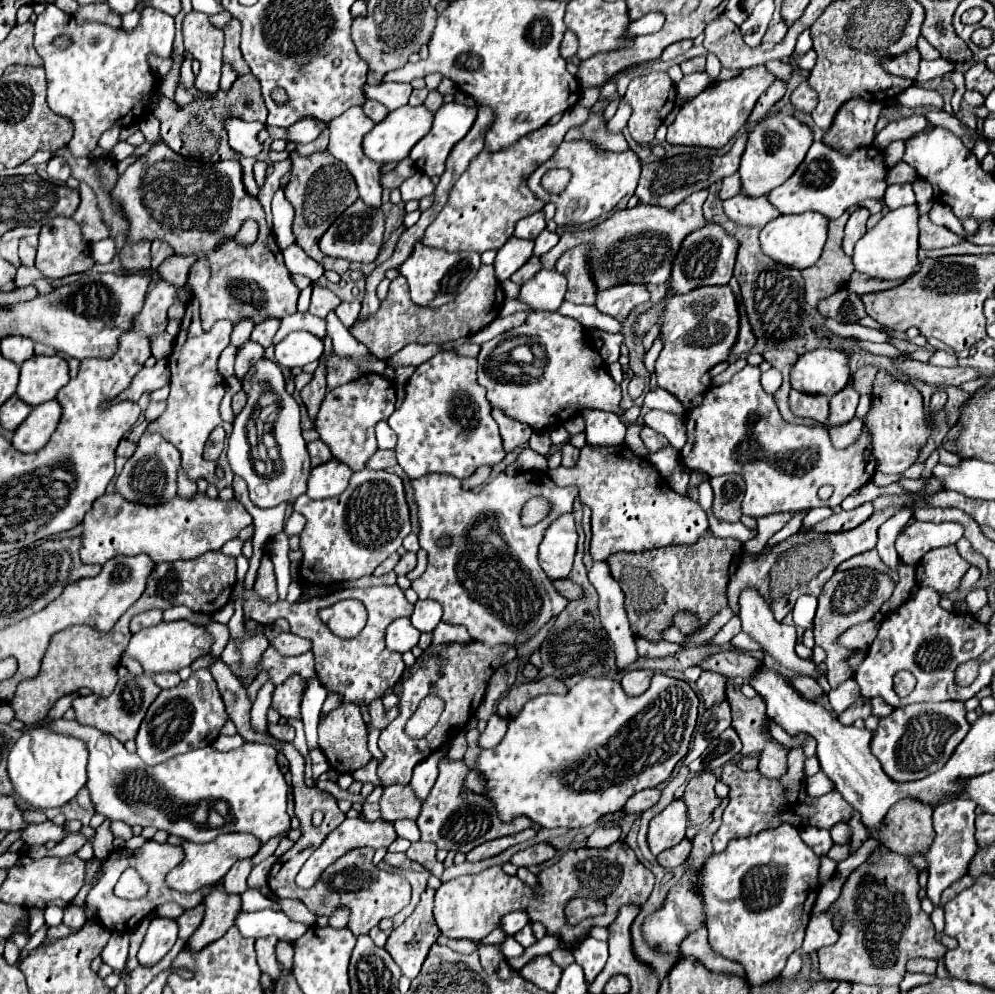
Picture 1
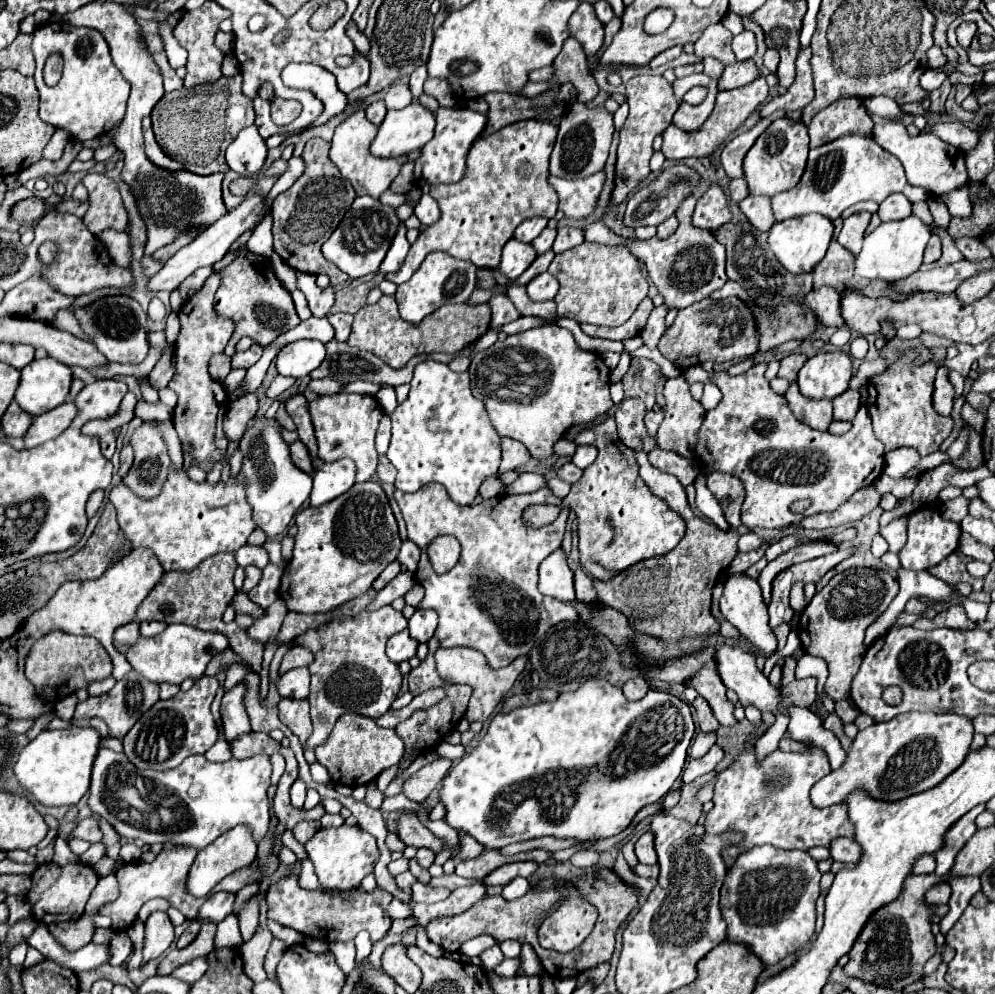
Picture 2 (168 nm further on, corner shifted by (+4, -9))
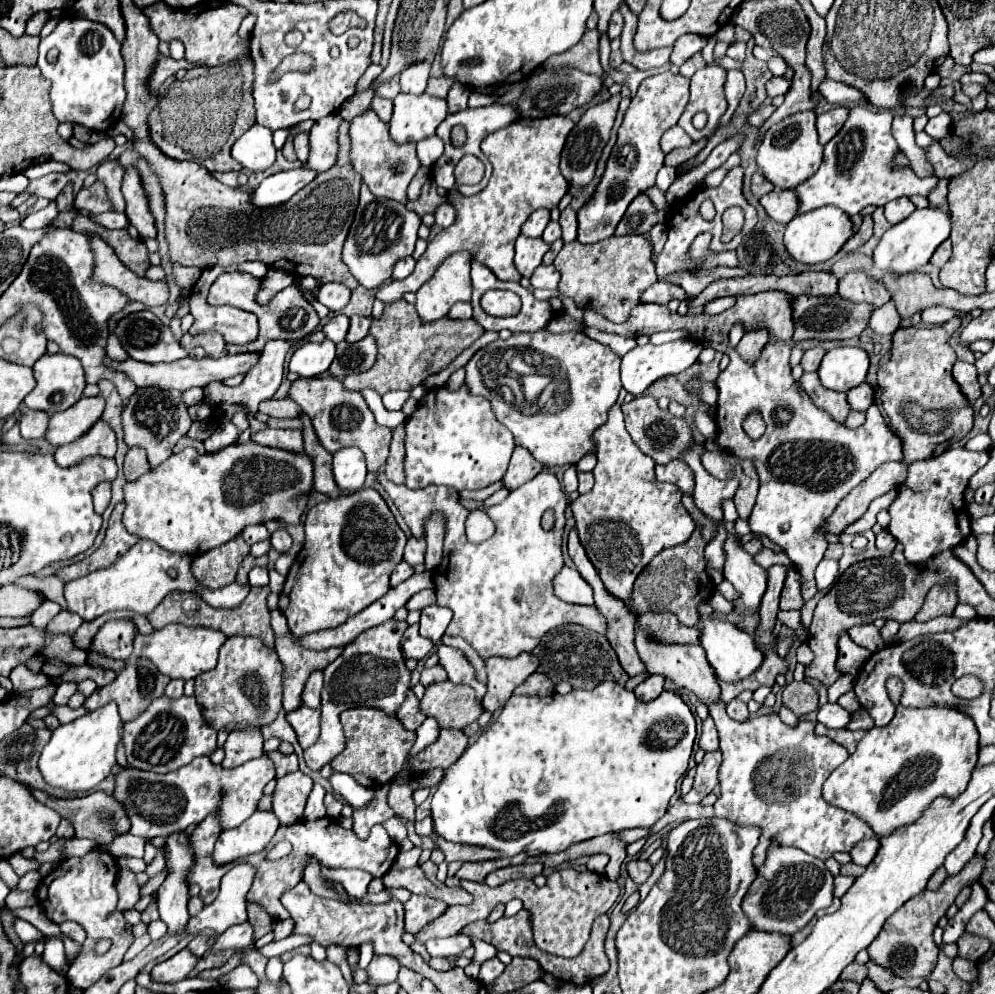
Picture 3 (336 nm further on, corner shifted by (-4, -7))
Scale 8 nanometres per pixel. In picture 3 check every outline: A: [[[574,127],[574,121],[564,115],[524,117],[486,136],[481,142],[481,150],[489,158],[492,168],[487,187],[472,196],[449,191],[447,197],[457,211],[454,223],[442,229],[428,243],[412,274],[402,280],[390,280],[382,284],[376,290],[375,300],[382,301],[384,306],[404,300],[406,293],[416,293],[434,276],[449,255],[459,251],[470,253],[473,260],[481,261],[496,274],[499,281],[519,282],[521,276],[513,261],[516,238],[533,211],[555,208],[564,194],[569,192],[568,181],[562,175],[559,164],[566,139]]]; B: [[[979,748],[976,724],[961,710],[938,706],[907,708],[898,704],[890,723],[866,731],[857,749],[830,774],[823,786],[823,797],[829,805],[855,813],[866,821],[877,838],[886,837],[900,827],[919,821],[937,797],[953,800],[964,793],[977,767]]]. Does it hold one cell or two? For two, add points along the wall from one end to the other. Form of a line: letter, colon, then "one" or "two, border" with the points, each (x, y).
A: one
B: one

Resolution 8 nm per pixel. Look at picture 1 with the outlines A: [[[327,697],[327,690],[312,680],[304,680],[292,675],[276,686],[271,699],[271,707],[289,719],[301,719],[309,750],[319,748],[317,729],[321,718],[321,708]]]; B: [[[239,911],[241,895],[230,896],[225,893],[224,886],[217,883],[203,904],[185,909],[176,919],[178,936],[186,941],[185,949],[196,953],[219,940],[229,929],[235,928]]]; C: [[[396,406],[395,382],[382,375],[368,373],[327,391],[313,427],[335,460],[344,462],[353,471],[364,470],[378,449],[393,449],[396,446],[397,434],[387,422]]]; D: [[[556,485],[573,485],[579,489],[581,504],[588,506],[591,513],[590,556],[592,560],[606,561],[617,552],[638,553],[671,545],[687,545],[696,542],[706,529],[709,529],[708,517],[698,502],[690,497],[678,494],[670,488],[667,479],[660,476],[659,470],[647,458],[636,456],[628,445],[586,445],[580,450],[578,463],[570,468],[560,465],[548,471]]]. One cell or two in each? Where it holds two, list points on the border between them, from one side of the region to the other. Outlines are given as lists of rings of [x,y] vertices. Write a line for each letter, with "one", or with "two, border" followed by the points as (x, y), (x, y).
A: two, border (307, 681), (300, 703), (301, 718)
B: two, border (203, 904), (203, 918), (186, 941)
C: two, border (386, 419), (381, 419), (374, 426), (374, 435), (378, 448)
D: one

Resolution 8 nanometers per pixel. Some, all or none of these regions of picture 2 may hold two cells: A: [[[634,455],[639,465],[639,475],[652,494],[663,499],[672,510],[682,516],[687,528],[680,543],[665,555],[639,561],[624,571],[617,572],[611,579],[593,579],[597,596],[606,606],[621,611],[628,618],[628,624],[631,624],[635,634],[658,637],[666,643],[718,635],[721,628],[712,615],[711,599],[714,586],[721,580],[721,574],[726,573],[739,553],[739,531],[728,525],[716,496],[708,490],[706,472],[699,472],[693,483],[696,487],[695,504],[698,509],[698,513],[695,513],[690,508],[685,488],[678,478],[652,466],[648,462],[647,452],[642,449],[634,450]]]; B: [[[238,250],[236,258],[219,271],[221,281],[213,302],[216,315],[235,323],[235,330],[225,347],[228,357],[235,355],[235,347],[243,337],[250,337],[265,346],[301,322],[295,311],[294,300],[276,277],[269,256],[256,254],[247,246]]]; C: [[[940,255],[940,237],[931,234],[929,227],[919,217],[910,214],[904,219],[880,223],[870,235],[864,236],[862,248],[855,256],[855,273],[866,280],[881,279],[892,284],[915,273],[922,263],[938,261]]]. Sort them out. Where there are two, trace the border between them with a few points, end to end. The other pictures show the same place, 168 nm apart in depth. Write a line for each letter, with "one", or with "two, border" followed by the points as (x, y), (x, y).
A: two, border (698, 513), (721, 530), (731, 529)
B: one
C: two, border (931, 234), (922, 253), (923, 262)

